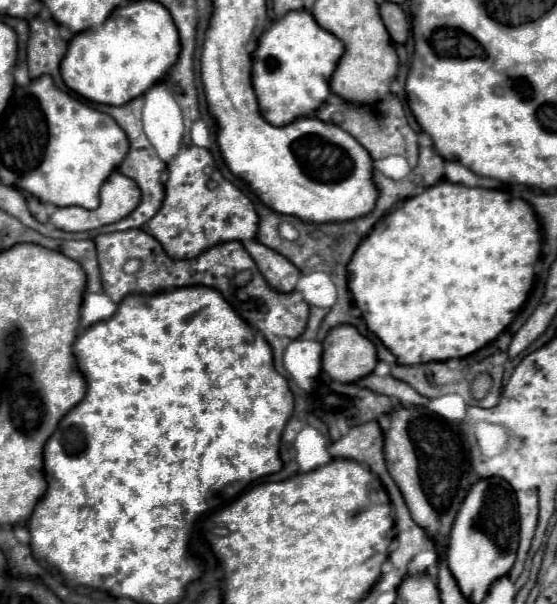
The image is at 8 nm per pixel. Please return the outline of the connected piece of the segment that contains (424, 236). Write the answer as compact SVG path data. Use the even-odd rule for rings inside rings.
M439 181L381 217L347 265L349 289L367 329L397 357L397 365L461 359L497 339L520 312L533 285L539 249L539 223L527 201L497 189Z

